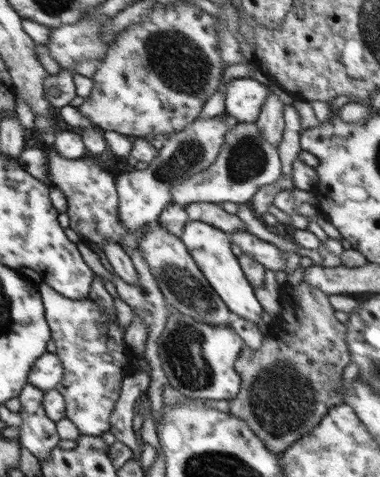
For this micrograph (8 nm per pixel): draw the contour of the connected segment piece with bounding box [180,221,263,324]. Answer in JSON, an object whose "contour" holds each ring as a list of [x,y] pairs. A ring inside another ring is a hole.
{"contour":[[[188,221],[183,228],[180,238],[198,265],[198,269],[203,273],[211,288],[226,303],[233,317],[242,317],[254,324],[258,324],[263,308],[256,298],[254,288],[244,277],[238,257],[232,253],[229,233],[222,232],[222,229],[210,226],[206,222]]]}

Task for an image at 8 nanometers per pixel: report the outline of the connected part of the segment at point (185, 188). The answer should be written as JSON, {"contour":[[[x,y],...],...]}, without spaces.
{"contour":[[[237,121],[236,125],[224,134],[217,160],[189,180],[172,186],[169,192],[172,194],[173,203],[182,207],[198,202],[232,202],[239,205],[251,201],[261,187],[282,180],[281,159],[277,148],[258,133],[256,122]]]}

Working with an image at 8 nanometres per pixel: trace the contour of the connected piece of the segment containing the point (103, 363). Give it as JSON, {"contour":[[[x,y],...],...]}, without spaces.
{"contour":[[[42,283],[37,290],[40,293],[44,308],[45,318],[51,330],[51,339],[56,345],[56,355],[64,365],[64,376],[55,388],[65,399],[65,418],[69,419],[81,431],[82,435],[102,436],[110,430],[109,419],[116,401],[120,397],[121,384],[126,375],[135,370],[131,367],[128,346],[124,340],[125,329],[120,328],[117,320],[110,320],[108,312],[100,308],[92,299],[82,298],[74,300],[55,292],[48,284]]]}

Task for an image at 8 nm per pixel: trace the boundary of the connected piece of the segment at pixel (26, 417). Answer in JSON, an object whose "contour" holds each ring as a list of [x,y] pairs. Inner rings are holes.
{"contour":[[[27,382],[17,396],[21,402],[18,414],[22,420],[18,440],[38,460],[48,459],[61,439],[57,433],[57,425],[48,418],[44,410],[44,393]]]}

